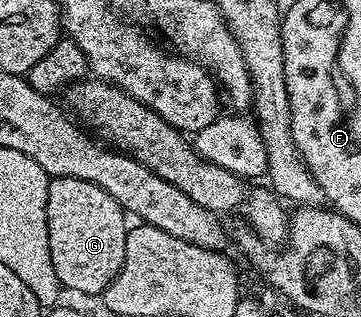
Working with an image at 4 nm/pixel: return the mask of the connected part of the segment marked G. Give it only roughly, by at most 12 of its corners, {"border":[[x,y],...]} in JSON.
{"border":[[53,177],[48,250],[67,293],[101,297],[127,213],[100,186]]}

